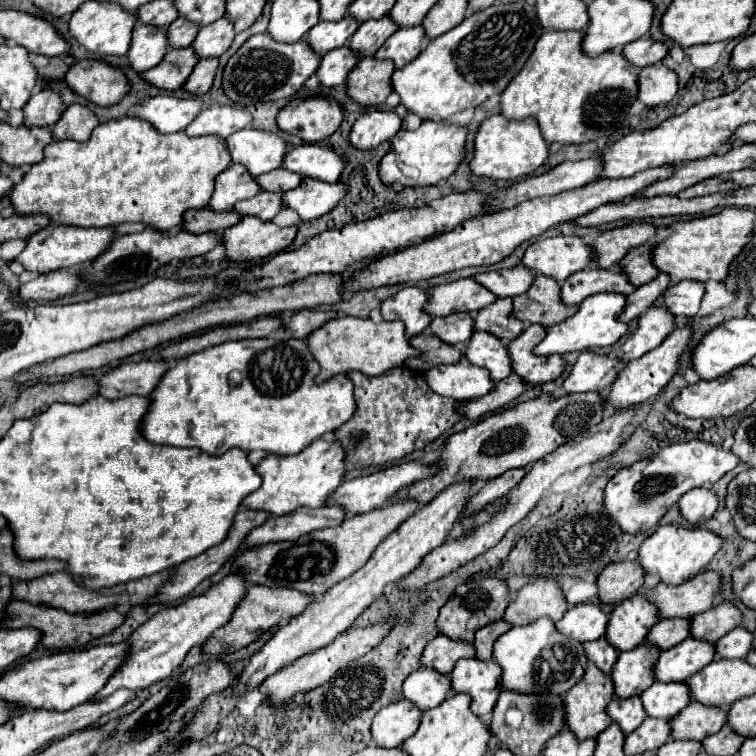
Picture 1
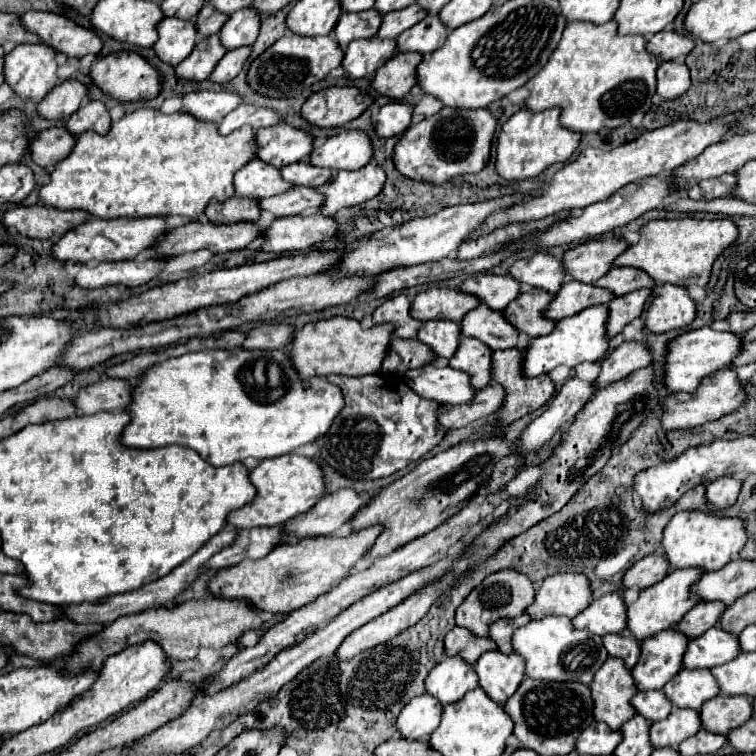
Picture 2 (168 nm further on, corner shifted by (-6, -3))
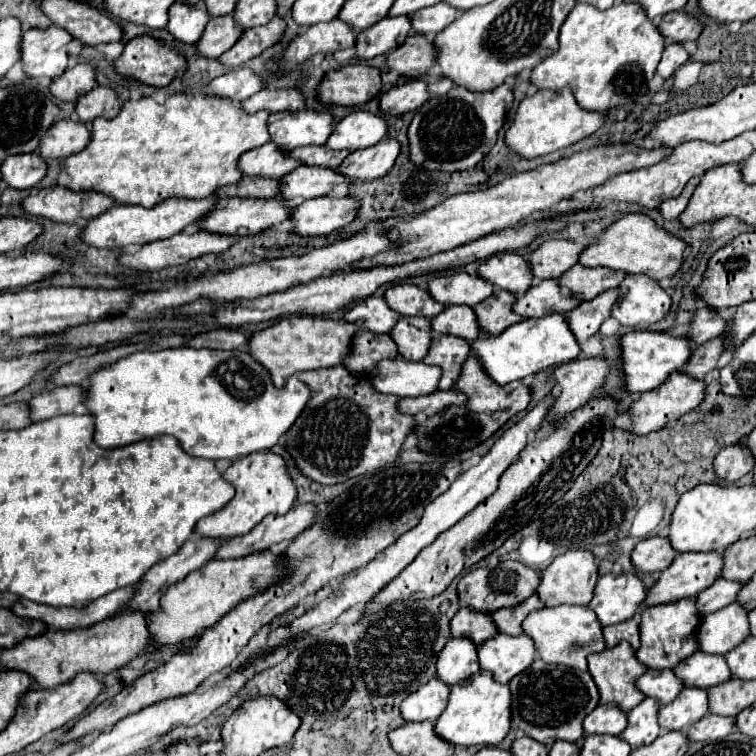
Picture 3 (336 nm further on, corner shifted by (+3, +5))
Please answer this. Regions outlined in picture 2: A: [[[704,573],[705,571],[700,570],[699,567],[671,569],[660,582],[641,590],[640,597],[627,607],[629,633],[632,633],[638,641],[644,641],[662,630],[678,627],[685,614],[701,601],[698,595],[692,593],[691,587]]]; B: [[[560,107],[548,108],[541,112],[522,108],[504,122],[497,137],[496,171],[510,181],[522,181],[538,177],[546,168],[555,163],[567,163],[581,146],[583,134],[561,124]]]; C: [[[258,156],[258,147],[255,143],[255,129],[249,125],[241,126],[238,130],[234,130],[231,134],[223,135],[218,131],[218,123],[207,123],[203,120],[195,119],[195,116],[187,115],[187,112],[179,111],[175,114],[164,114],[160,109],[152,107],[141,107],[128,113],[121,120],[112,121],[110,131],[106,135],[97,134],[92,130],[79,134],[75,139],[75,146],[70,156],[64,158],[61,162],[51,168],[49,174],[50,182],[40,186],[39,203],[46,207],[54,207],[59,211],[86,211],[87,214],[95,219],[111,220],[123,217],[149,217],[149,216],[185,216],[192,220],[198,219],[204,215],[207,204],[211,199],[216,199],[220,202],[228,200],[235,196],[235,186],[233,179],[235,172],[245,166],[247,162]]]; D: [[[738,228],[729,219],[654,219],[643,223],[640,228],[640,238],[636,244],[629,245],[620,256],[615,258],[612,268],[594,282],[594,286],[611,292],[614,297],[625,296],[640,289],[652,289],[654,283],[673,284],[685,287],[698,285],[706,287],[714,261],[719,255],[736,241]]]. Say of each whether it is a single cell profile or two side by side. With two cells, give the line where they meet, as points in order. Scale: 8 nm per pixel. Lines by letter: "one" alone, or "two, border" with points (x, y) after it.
A: one
B: one
C: one
D: two, border (613, 267), (626, 266), (641, 269), (655, 282)

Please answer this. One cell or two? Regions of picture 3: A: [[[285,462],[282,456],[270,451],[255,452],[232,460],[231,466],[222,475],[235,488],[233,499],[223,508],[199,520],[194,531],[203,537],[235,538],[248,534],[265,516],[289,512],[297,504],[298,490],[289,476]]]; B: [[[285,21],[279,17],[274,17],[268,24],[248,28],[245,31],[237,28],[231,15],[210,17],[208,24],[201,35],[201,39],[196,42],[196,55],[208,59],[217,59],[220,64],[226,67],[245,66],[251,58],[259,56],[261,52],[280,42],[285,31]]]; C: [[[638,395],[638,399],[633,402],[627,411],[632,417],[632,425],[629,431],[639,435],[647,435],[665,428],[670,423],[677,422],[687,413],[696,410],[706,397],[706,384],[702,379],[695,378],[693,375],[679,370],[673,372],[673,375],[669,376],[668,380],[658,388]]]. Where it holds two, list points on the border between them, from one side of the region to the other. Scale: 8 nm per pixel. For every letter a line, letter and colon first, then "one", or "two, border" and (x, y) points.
A: one
B: two, border (242, 31), (240, 36), (223, 53), (215, 58)
C: one

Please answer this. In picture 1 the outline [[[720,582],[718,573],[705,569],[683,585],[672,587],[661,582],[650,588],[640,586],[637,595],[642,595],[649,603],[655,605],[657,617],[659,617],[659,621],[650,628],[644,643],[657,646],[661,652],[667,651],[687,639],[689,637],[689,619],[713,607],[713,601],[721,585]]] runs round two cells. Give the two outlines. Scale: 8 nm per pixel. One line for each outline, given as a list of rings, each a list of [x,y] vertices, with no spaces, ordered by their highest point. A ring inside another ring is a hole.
[[[705,569],[683,585],[672,587],[661,582],[650,588],[640,586],[637,595],[642,595],[649,603],[656,606],[659,620],[669,618],[691,619],[691,617],[704,613],[713,607],[713,601],[721,585],[720,582],[718,573]]]
[[[669,618],[657,621],[646,635],[644,643],[657,646],[661,651],[667,651],[689,637],[689,619]]]

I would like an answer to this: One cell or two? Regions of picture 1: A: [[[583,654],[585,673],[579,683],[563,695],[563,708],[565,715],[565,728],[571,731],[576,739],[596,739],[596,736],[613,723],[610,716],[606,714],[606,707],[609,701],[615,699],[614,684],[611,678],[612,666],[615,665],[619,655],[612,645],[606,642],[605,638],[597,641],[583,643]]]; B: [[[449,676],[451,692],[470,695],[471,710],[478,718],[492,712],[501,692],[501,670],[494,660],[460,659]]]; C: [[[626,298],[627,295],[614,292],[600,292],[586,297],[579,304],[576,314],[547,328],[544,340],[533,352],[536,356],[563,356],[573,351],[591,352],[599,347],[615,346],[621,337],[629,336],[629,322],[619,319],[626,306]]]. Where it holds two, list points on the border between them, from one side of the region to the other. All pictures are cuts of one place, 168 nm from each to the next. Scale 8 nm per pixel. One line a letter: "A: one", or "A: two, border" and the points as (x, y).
A: two, border (586, 662), (592, 662), (610, 676)
B: one
C: one

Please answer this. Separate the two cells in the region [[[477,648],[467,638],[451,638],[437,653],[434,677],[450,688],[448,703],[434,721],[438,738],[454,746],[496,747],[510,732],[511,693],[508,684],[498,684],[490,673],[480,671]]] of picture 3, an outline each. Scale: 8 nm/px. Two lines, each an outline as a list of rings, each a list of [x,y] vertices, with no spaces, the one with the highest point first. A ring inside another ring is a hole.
[[[451,638],[437,653],[434,677],[447,684],[449,688],[473,677],[480,671],[477,648],[467,638]]]
[[[478,671],[451,687],[446,708],[434,721],[435,734],[454,746],[496,747],[512,729],[510,707],[509,685],[498,684],[490,673]]]

